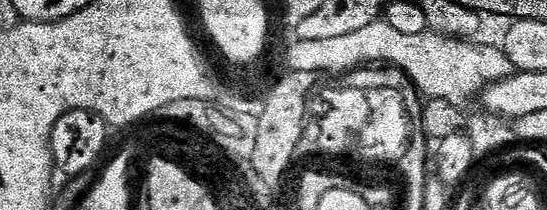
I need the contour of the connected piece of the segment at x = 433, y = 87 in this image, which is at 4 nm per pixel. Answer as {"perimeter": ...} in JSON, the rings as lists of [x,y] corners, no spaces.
{"perimeter":[[[379,20],[368,24],[368,28],[360,28],[357,32],[351,32],[348,36],[336,36],[333,40],[304,40],[303,42],[291,41],[290,51],[286,54],[286,62],[290,70],[296,72],[314,72],[319,75],[337,74],[342,76],[351,70],[361,67],[369,67],[371,64],[389,64],[391,67],[403,70],[420,89],[426,93],[427,99],[446,98],[453,106],[465,107],[465,102],[469,98],[477,99],[486,87],[493,82],[501,82],[503,78],[510,77],[512,67],[510,57],[506,55],[505,49],[494,46],[478,46],[477,41],[463,40],[461,38],[448,38],[444,34],[427,32],[408,36],[404,32],[396,32],[384,20]]]}

